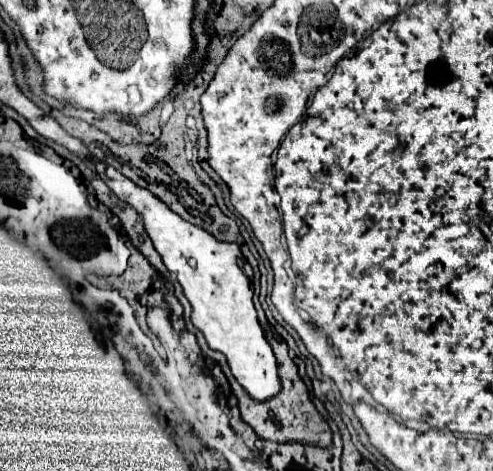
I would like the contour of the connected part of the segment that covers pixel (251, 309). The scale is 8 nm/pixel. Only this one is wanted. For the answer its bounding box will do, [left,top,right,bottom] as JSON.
[99,168,281,402]

